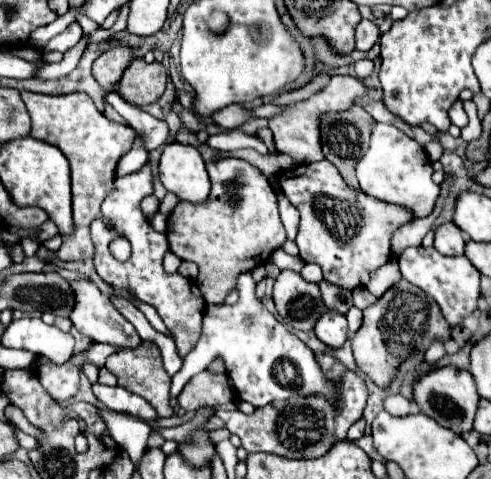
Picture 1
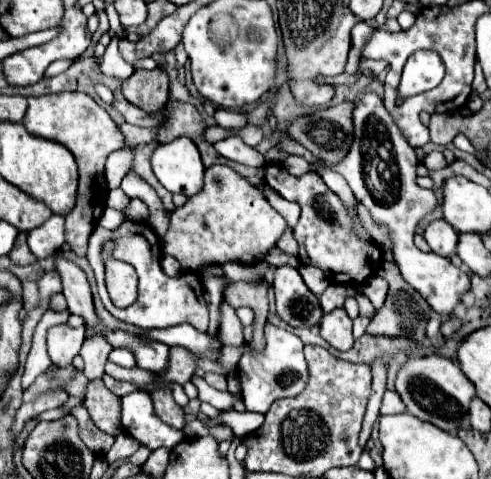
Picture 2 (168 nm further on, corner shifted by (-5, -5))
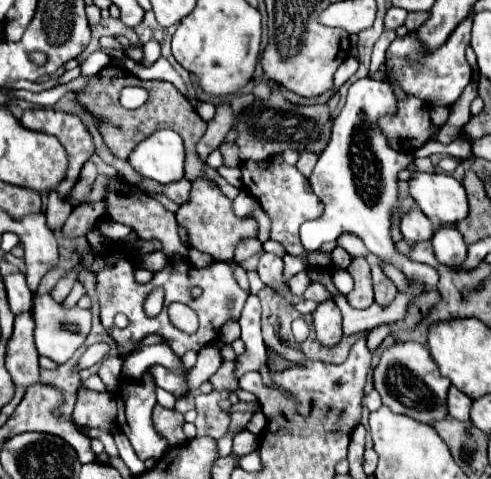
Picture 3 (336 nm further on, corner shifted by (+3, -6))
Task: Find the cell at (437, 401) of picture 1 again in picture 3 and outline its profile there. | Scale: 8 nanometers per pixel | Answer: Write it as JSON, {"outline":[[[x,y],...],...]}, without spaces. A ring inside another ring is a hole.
{"outline":[[[418,342],[390,346],[382,352],[380,364],[374,368],[374,388],[380,392],[384,406],[422,424],[436,424],[438,420],[444,420],[448,416],[446,400],[450,386],[452,382],[440,374],[438,364],[430,356],[428,348]]]}

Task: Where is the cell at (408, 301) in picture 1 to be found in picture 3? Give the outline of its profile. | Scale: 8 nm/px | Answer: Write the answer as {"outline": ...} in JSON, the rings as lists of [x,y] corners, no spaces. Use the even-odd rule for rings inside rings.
{"outline":[[[374,264],[372,266],[372,280],[374,280],[374,294],[376,294],[376,304],[378,306],[388,306],[394,298],[396,298],[396,294],[398,294],[398,290],[396,290],[396,286],[392,284],[392,280],[382,272],[382,268],[378,266],[378,264]]]}

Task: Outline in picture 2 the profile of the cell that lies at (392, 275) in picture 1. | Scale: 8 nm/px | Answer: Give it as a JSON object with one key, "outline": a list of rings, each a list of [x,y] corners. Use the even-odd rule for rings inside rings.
{"outline":[[[372,275],[368,277],[368,281],[364,281],[364,285],[360,287],[360,291],[372,301],[372,305],[376,309],[380,309],[384,305],[384,299],[386,299],[386,291],[388,291],[388,283],[378,277],[378,275]]]}

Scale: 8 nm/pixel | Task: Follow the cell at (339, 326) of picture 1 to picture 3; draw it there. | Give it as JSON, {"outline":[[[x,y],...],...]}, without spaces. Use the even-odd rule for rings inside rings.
{"outline":[[[326,300],[316,308],[314,330],[318,342],[326,348],[332,348],[342,340],[342,314],[334,300]]]}

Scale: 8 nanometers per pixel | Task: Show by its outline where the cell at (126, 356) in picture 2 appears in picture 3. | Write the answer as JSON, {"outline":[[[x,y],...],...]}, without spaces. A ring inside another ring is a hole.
{"outline":[[[164,344],[160,346],[146,346],[134,354],[128,354],[128,356],[122,356],[122,380],[124,382],[130,382],[132,380],[138,380],[144,370],[148,370],[148,366],[152,364],[162,364],[166,368],[170,368],[172,372],[178,372],[182,370],[182,364],[180,364],[180,356],[176,358],[170,348],[164,348]]]}

